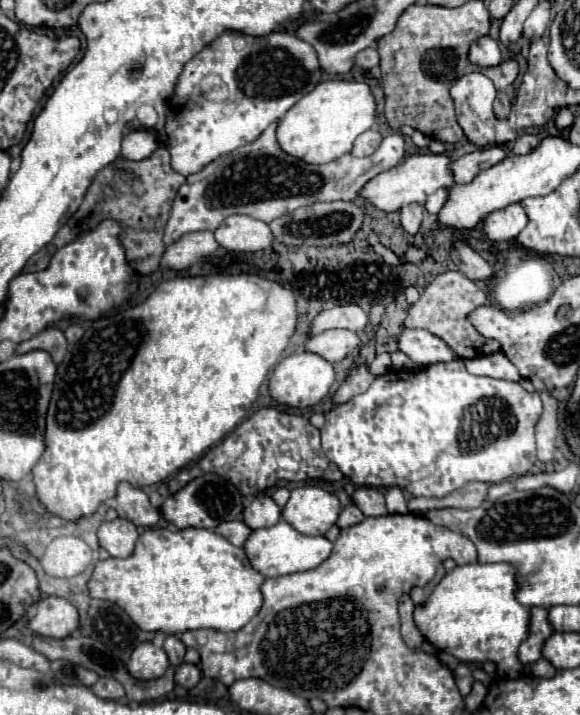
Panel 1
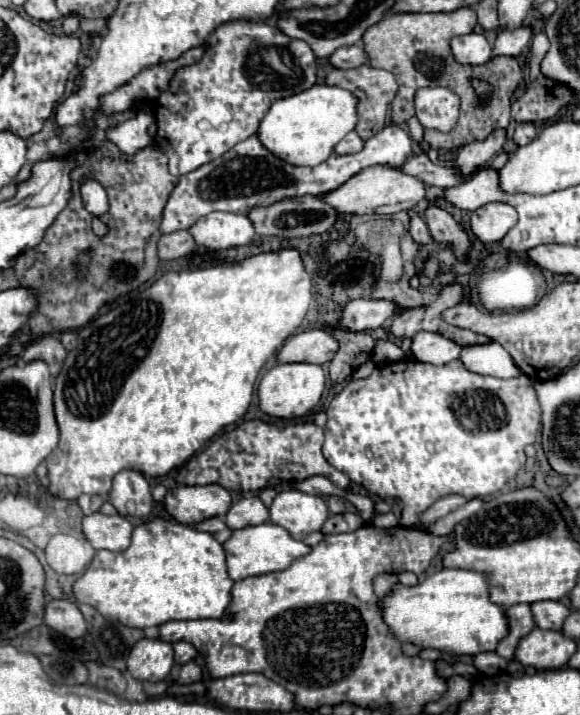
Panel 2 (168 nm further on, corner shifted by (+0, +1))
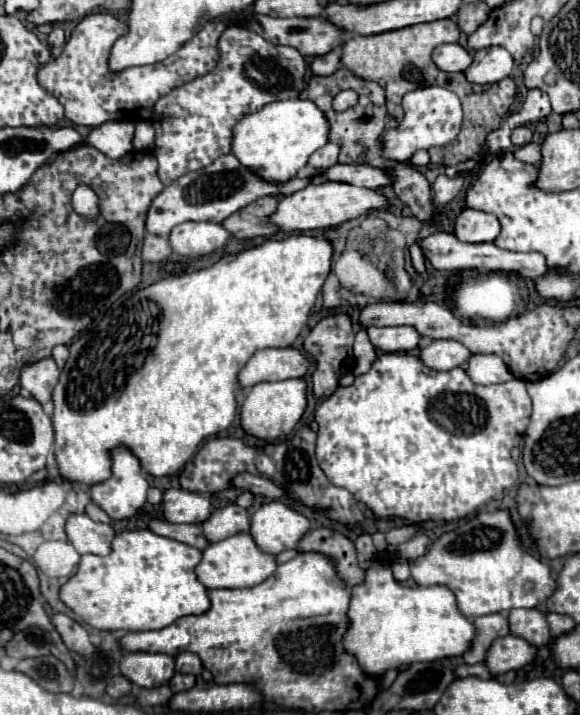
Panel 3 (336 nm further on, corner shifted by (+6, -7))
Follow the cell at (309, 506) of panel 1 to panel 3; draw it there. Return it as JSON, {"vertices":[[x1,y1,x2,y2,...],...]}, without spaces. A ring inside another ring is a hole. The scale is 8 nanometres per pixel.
{"vertices":[[271,501,251,515,249,533,265,553,279,555,285,549,295,549,309,527,311,521,303,513,281,501]]}

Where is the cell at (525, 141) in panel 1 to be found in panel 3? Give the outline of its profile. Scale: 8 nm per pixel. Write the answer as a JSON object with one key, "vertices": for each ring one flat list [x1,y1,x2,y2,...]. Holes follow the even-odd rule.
{"vertices":[[517,127,517,129,513,131,513,135,511,135,511,143,513,143,515,147,521,147,521,145,525,145,525,143,531,143,531,139,533,139,533,133,531,133,529,127]]}

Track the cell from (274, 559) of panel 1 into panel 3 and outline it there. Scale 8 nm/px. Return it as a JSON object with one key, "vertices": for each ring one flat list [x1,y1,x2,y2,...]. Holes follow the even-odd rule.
{"vertices":[[237,533,223,541,211,543,203,551,203,559,197,565,197,577,207,589,237,589,237,587,255,587,265,581,277,569,275,555,269,555,257,547,251,533]]}

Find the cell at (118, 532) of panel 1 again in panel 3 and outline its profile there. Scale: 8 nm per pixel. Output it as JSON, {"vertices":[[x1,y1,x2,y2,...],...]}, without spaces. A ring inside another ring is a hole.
{"vertices":[[71,515,67,519,67,537,77,549,77,553,93,553,93,555,109,555,111,541,115,539,115,531,111,525,97,523,87,515]]}

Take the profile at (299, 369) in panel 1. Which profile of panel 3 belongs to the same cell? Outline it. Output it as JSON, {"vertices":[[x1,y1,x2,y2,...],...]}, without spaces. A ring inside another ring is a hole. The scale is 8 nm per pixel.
{"vertices":[[283,379,283,381,265,381,251,387,247,399,241,405,241,425,247,433,275,441,287,437,299,423,307,407,307,383,303,379]]}

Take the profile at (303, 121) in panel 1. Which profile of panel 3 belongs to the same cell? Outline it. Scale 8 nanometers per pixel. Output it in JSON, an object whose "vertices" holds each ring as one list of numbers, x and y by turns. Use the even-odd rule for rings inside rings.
{"vertices":[[287,99,265,105,261,111,237,123,233,129,233,155,241,165,257,171,267,181,289,181,303,169,309,157,329,143,329,121,325,113,307,99]]}

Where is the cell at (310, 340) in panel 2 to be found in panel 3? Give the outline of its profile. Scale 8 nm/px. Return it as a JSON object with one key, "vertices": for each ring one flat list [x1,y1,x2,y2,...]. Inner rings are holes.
{"vertices":[[273,347,257,351,239,373,239,385,249,389,261,381,303,377,311,367,309,357,295,347]]}

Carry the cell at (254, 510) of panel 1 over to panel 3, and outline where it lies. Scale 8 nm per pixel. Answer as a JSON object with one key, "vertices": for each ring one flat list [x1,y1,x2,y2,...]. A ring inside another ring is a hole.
{"vertices":[[233,503,233,505,225,505,225,507,213,511,209,521,205,521,201,527,205,529,205,537,209,537,211,543,217,543,235,533,249,531,251,517,249,517,247,509]]}

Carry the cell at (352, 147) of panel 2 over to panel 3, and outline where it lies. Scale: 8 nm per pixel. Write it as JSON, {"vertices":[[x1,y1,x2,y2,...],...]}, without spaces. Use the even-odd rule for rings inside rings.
{"vertices":[[329,143,321,147,317,153,313,153,313,157,309,159,309,167,311,169,329,169,337,163,337,157,339,157,339,147,335,143]]}

